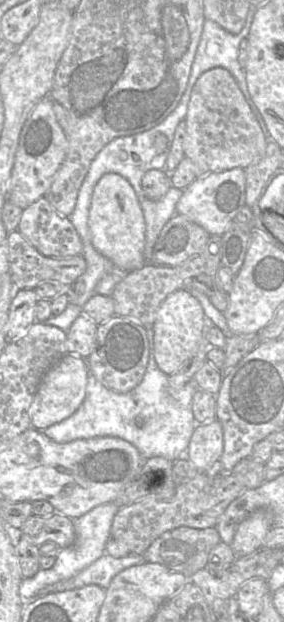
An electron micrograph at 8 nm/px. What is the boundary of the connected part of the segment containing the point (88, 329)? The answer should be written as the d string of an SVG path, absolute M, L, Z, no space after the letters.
M86 315L77 317L66 332L68 354L88 358L95 348L97 328Z

